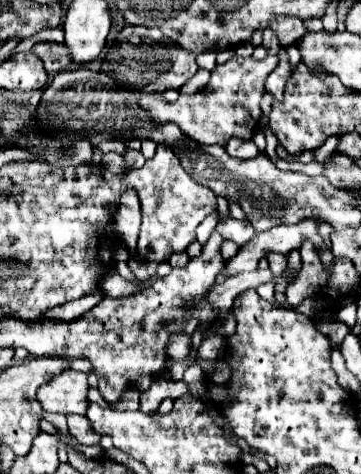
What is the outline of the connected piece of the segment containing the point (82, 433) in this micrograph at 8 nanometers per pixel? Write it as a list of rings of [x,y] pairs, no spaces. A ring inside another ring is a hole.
[[[67,415],[67,427],[69,427],[69,433],[83,445],[97,445],[101,439],[93,431],[89,419],[83,415]]]

